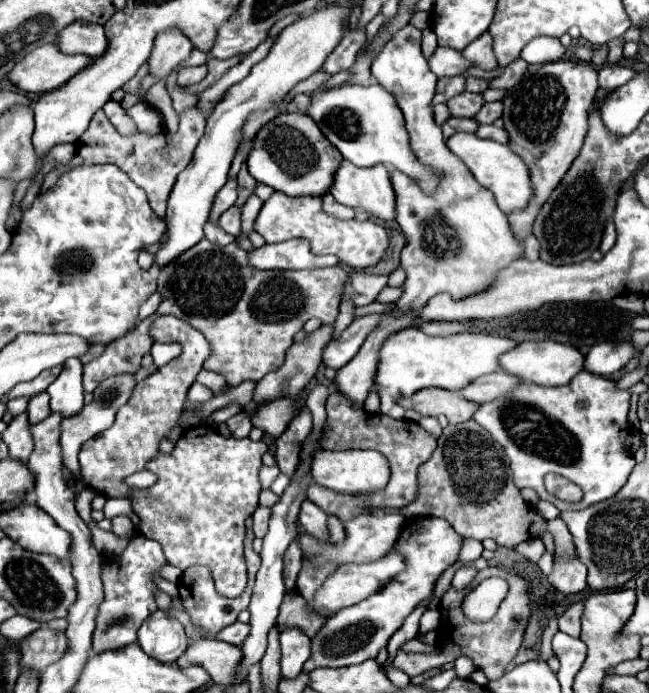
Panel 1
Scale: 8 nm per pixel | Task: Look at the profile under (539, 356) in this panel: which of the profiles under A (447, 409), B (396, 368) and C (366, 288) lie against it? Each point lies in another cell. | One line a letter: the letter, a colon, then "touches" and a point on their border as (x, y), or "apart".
A: apart
B: touches (503, 354)
C: apart

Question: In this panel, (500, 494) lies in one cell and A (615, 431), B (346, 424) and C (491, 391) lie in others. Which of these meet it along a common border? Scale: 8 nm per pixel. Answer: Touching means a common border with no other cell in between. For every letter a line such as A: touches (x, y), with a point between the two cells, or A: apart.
A: touches (503, 449)
B: touches (417, 475)
C: apart

